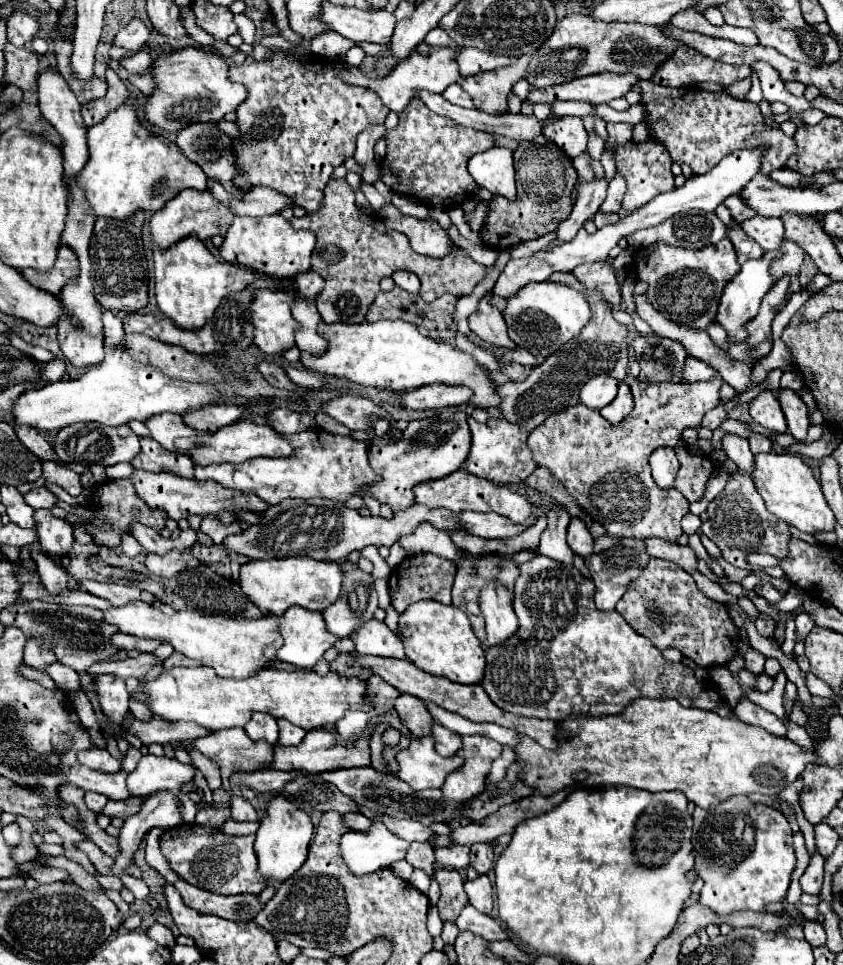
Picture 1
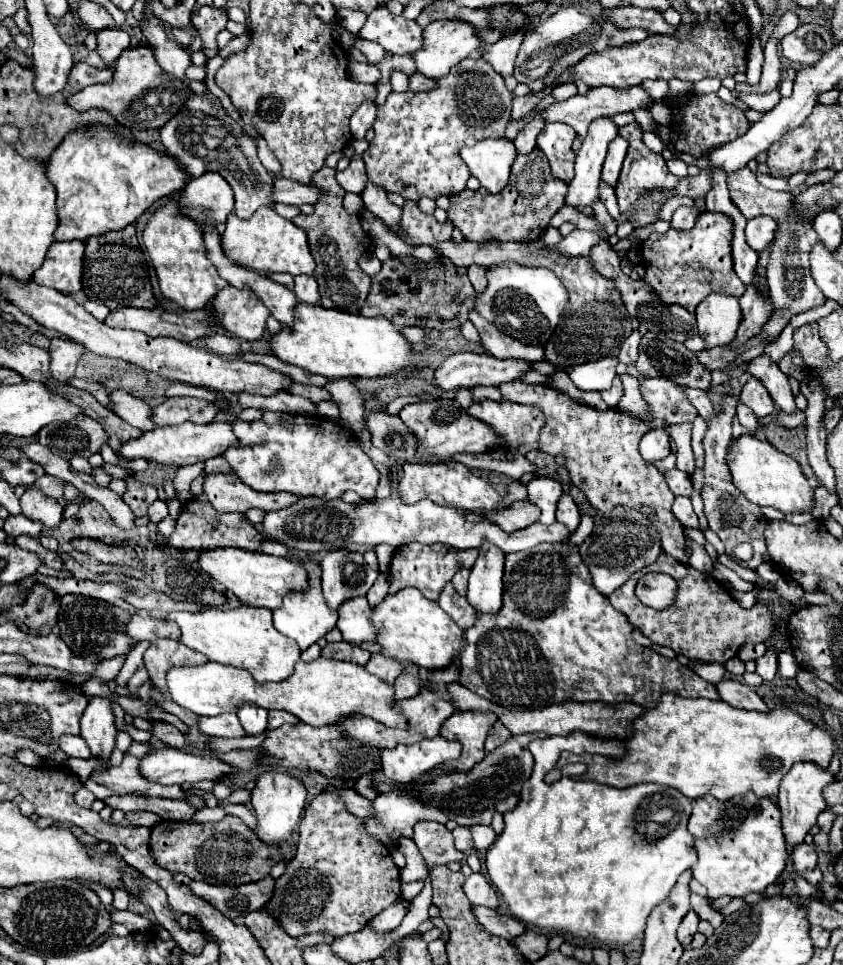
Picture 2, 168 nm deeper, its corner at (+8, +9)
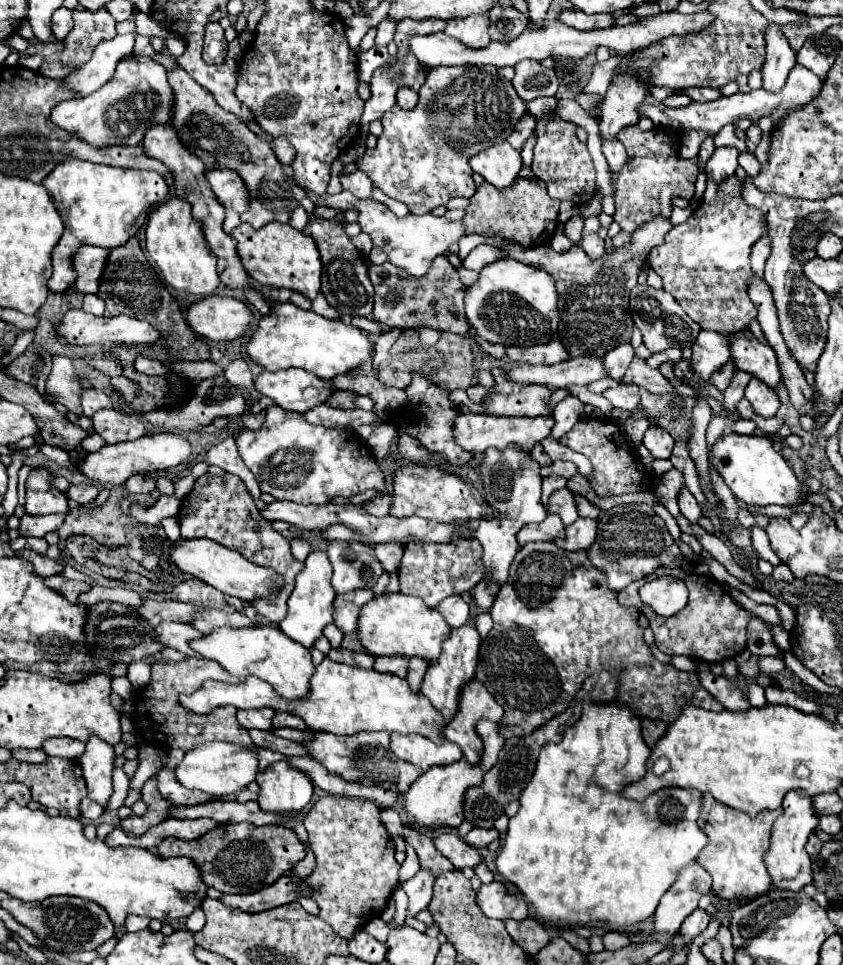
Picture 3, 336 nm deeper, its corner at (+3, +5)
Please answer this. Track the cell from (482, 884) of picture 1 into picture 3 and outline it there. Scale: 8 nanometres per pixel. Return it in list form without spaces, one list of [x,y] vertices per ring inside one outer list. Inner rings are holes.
[[[497,880],[491,884],[481,884],[477,890],[477,904],[487,918],[523,920],[527,916],[527,902],[521,896],[511,894]]]

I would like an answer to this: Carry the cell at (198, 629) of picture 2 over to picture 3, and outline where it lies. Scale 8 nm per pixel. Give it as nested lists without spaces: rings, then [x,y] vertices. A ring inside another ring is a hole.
[[[253,624],[247,628],[229,628],[229,626],[213,628],[209,634],[191,640],[189,646],[203,658],[219,662],[231,676],[235,678],[257,676],[269,682],[277,694],[289,700],[307,694],[309,678],[315,670],[315,666],[311,664],[311,654],[305,646],[287,638],[279,628],[263,624]]]

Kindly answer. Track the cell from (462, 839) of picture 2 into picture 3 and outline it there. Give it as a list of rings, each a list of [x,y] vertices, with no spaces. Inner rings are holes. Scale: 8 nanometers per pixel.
[[[473,828],[473,830],[469,830],[469,834],[465,836],[467,844],[471,844],[473,848],[485,848],[489,842],[493,842],[493,840],[497,840],[497,838],[499,838],[499,834],[497,834],[495,828],[491,828],[491,830]]]

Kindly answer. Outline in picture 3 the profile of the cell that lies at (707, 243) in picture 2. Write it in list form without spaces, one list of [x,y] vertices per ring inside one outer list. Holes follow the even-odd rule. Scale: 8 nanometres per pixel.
[[[733,176],[721,186],[707,182],[699,208],[687,222],[667,232],[665,242],[651,250],[649,264],[663,278],[663,290],[673,294],[701,328],[735,334],[757,316],[747,296],[747,284],[749,252],[761,236],[765,236],[765,222],[761,222],[757,210],[741,202],[741,180]]]

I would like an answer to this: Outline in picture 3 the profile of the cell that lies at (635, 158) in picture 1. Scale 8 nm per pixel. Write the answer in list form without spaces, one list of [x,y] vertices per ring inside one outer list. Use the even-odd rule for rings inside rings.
[[[627,126],[617,136],[619,142],[627,148],[631,156],[629,162],[623,166],[621,174],[615,182],[615,214],[613,220],[625,232],[635,232],[645,222],[653,220],[655,216],[670,218],[673,210],[673,198],[691,200],[695,192],[695,178],[699,174],[697,160],[681,160],[679,158],[679,142],[673,132],[667,130],[649,130],[643,132],[637,126]]]

